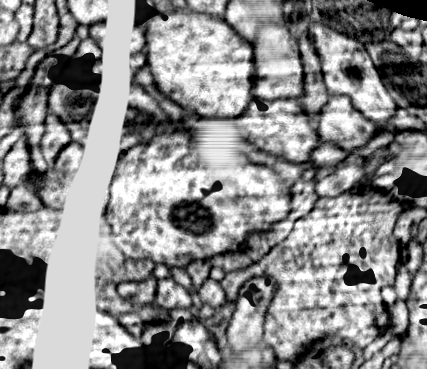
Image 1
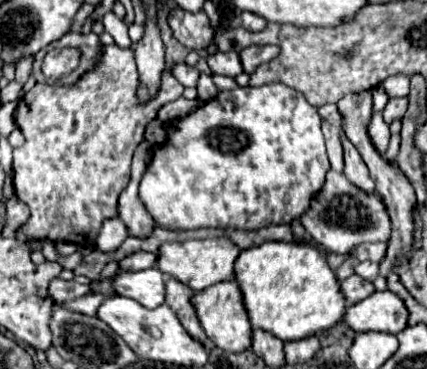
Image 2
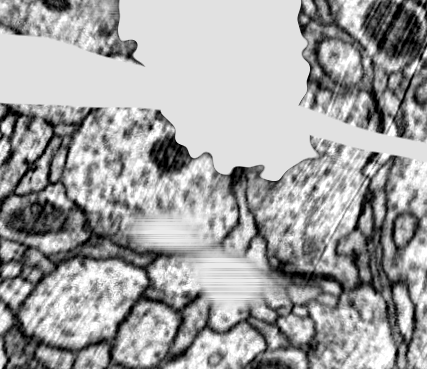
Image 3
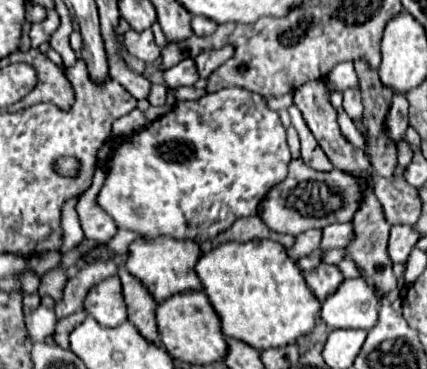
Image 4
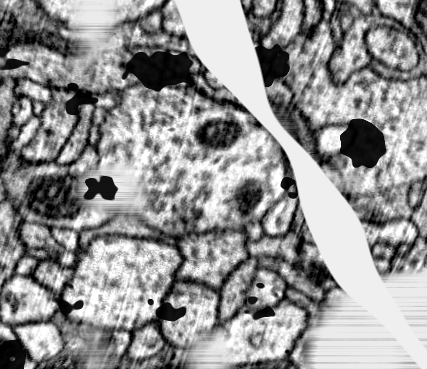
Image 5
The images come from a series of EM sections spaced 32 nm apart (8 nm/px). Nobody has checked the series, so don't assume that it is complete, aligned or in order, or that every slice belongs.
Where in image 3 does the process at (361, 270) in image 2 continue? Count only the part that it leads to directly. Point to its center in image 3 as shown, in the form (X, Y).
(11, 270)

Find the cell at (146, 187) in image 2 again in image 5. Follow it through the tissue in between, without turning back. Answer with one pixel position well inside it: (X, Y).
(173, 151)

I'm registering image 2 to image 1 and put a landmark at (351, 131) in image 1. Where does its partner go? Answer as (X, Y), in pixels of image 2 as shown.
(131, 282)

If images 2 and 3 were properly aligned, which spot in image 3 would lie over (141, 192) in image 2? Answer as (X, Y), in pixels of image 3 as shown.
(234, 215)

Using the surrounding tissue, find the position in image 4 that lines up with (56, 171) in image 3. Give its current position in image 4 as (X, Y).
(294, 151)

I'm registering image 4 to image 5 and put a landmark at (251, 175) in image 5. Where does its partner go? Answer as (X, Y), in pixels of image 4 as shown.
(139, 191)

